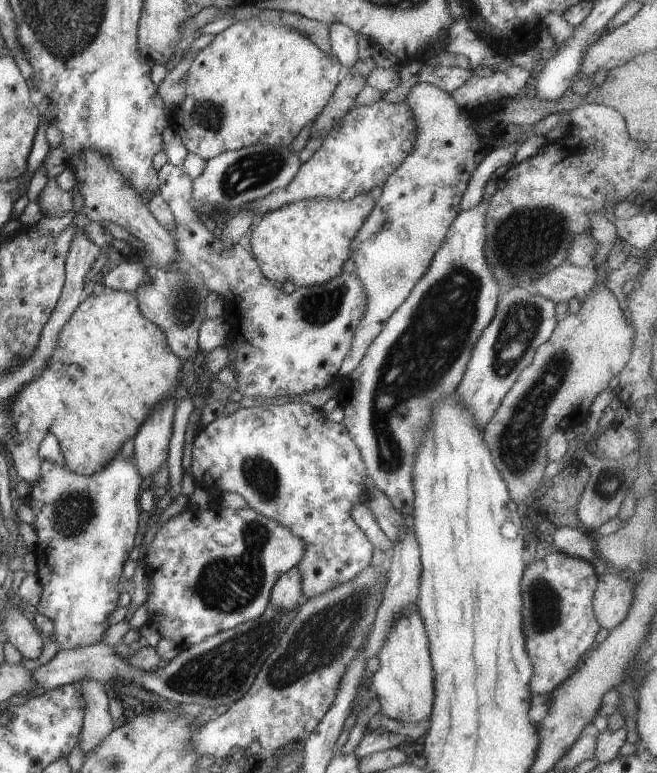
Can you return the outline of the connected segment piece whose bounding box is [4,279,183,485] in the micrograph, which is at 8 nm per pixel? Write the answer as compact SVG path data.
M98 279L93 294L75 308L74 314L59 332L54 354L46 368L33 381L23 385L11 401L13 438L4 443L4 447L11 454L15 474L31 485L41 479L39 446L46 435L54 435L58 440L63 463L70 470L84 476L98 473L120 455L124 442L138 434L156 405L172 394L177 400L181 393L179 374L182 365L183 360L169 347L160 327L140 312L135 294L112 290Z

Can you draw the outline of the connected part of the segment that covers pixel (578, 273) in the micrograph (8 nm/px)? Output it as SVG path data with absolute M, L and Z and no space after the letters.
M564 262L558 268L543 274L532 284L532 291L538 296L550 299L555 304L570 302L572 298L583 301L595 291L599 284L599 272L593 268L579 267Z

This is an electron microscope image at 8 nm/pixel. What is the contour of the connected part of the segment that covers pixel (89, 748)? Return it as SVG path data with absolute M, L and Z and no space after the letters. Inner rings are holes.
M82 679L83 699L86 701L79 747L84 756L89 755L115 728L114 718L109 713L109 688L98 681Z

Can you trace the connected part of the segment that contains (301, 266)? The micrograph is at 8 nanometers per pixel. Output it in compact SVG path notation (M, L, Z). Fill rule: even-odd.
M359 194L349 201L332 199L303 200L292 203L262 216L246 245L252 248L262 274L272 282L292 282L296 287L313 287L326 284L330 279L344 272L346 260L351 258L352 243L375 207L371 195Z

